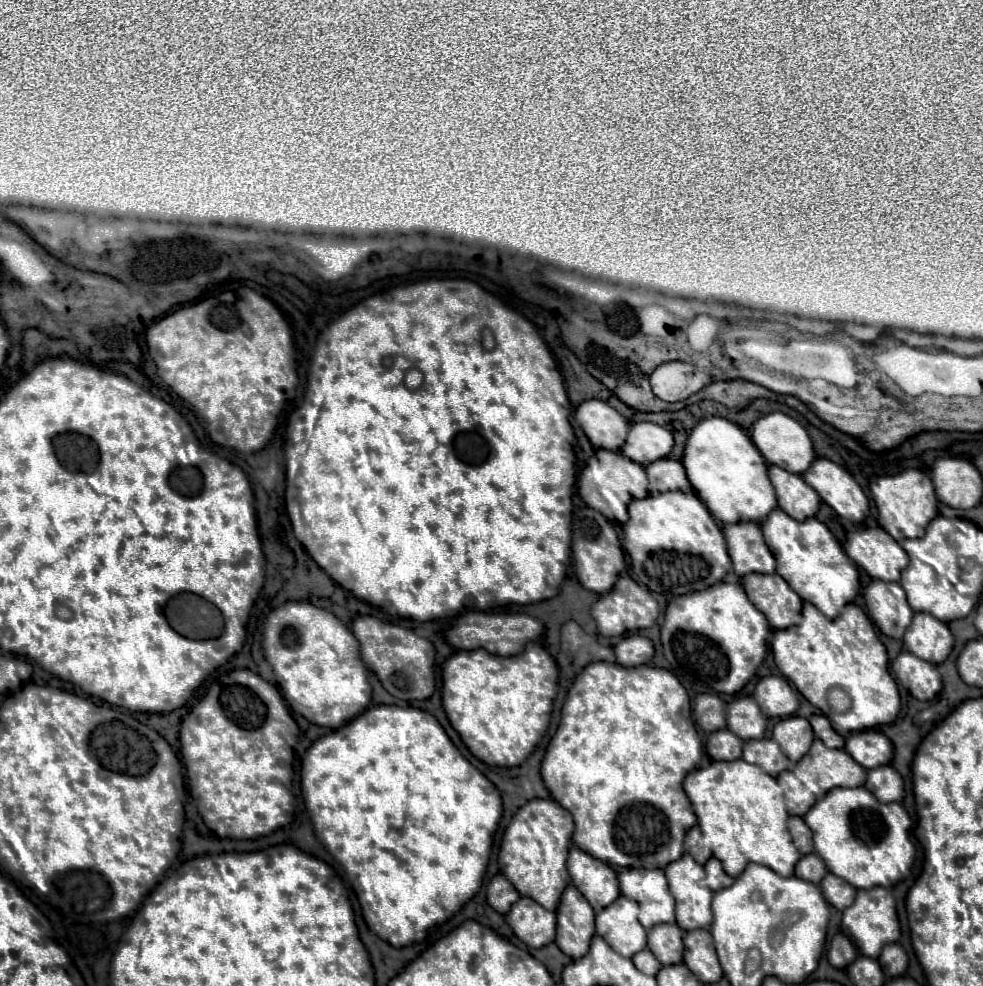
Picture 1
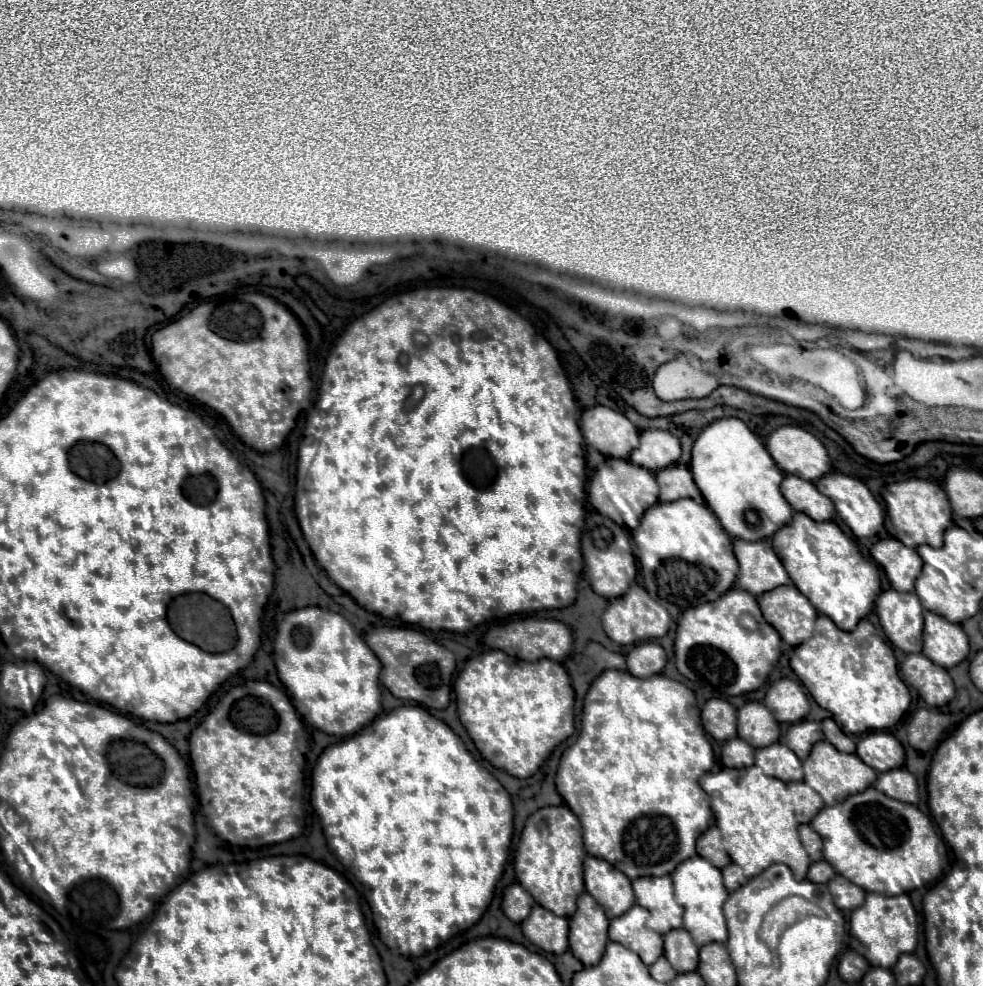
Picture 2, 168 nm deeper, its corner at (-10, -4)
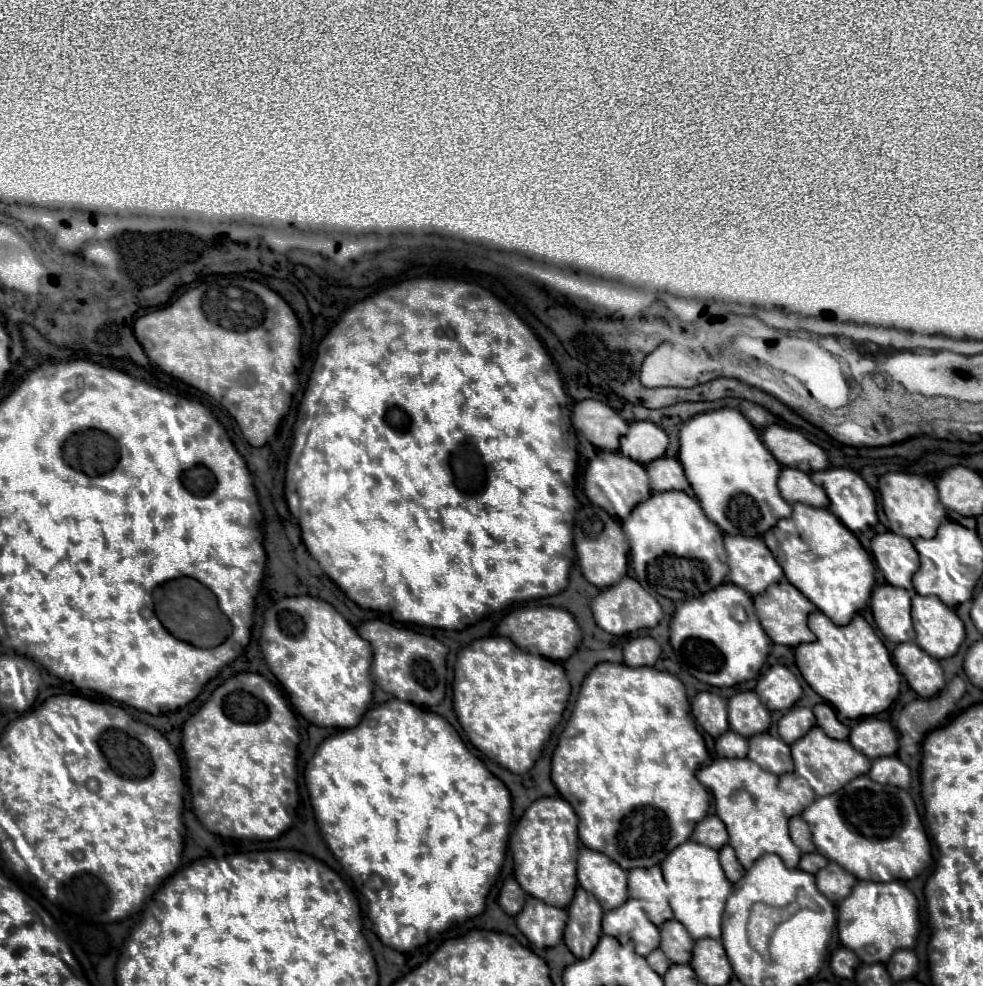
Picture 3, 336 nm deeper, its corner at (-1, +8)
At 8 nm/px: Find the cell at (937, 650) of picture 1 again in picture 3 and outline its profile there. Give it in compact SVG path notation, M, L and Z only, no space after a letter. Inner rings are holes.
M912 596L916 644L932 658L950 658L964 642L964 624L952 608L936 596Z

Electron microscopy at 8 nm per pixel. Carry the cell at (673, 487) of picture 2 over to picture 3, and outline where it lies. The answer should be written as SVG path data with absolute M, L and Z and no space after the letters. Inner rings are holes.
M662 456L656 458L656 462L646 464L646 472L650 476L650 486L654 492L666 492L666 490L684 490L692 496L692 488L686 480L684 468L676 458Z

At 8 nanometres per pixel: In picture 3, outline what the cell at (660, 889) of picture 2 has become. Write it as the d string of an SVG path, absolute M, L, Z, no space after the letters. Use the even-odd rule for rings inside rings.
M660 866L628 870L628 898L640 902L646 916L650 916L650 922L658 926L658 936L660 936L660 924L674 918L666 890Z

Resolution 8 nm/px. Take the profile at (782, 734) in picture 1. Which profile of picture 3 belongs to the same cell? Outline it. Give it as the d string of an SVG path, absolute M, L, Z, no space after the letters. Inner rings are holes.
M794 706L792 710L788 710L780 722L778 722L778 734L784 742L792 744L798 738L802 738L812 726L816 724L816 718L812 714L810 708L804 706Z

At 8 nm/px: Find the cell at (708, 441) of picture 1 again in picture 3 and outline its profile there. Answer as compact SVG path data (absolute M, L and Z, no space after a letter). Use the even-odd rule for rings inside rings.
M734 408L704 412L684 422L678 458L704 514L726 534L762 536L780 518L792 514L776 488L780 464L762 444L756 428Z

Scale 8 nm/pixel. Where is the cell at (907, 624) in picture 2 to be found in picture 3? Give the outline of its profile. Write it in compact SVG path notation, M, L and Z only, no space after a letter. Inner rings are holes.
M892 584L876 586L870 598L870 608L876 626L886 636L886 640L900 644L912 642L916 638L910 618L910 592L896 588Z

